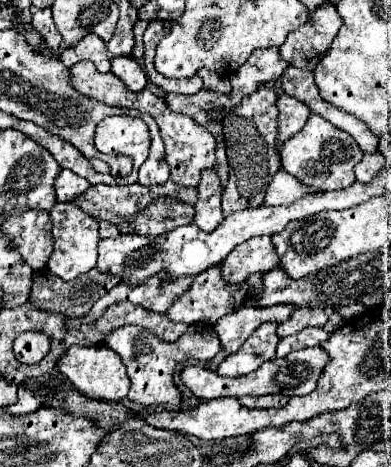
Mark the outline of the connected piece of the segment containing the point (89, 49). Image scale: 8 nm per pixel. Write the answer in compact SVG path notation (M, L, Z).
M92 33L86 35L84 39L80 39L74 47L68 47L60 55L60 59L66 67L72 67L74 63L84 61L84 59L90 59L100 73L110 71L110 59L106 55L106 43L100 37L92 35Z

